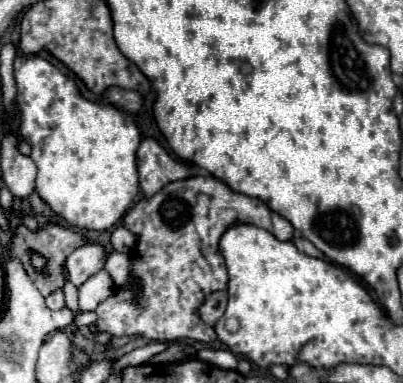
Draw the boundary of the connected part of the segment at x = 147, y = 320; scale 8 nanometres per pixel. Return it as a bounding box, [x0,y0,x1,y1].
[97,176,293,342]

